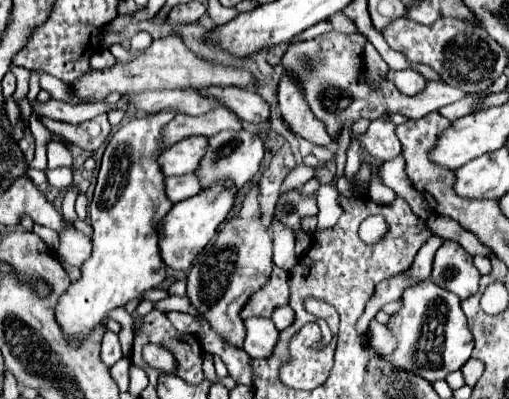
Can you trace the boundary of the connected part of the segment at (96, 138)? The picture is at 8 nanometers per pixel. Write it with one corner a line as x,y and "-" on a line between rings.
106,113
82,122
78,126
72,126
72,124
66,124
66,122
54,122
54,120
42,118
42,116
40,116
40,122
50,132
66,138
68,142
72,142
72,144
76,144
76,146
80,146
82,150
88,150
88,152
98,150
110,134
110,123

